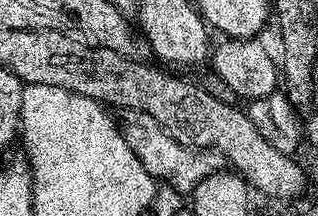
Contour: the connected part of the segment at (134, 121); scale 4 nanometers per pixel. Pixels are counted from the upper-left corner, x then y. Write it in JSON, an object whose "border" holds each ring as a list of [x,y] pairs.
{"border":[[[131,109],[121,110],[117,118],[118,128],[121,129],[128,147],[144,163],[144,171],[152,175],[155,182],[171,185],[178,193],[193,194],[201,181],[208,179],[208,175],[219,172],[223,168],[224,158],[214,149],[195,149],[192,145],[181,145],[152,115],[144,115],[144,111],[132,111]]]}

